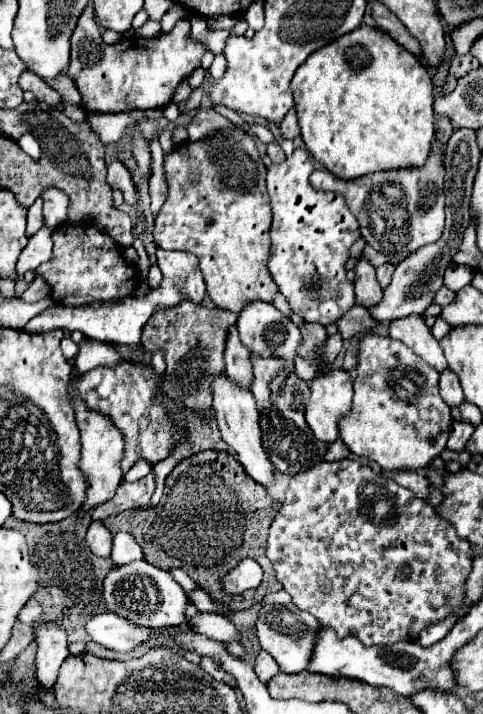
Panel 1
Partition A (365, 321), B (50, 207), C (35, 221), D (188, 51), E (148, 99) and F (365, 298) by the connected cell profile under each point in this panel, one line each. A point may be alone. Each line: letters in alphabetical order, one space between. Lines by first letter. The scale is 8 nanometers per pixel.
A
B
C
D E
F

